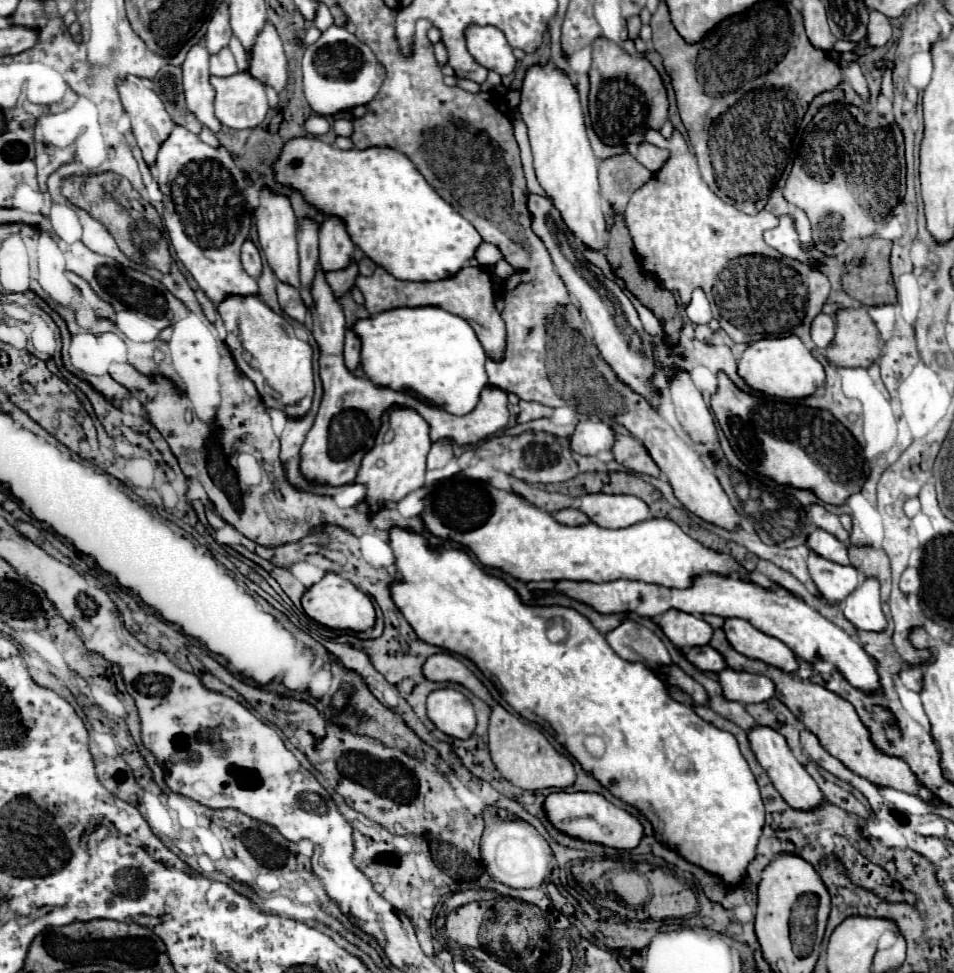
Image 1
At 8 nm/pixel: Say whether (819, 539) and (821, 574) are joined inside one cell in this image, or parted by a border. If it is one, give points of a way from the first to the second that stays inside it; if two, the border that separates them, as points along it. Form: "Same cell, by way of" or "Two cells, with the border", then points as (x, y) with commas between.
Two cells, with the border (810, 552), (819, 554), (819, 557), (827, 558), (828, 560), (838, 563), (839, 565), (847, 566), (849, 564)

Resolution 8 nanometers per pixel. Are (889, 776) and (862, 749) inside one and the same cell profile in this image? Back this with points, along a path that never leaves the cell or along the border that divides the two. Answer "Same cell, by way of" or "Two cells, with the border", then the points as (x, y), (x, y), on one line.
Same cell, by way of (871, 766)

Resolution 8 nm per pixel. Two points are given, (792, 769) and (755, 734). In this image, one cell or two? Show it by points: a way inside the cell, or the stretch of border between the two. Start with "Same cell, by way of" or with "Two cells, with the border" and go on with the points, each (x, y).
Same cell, by way of (773, 753)

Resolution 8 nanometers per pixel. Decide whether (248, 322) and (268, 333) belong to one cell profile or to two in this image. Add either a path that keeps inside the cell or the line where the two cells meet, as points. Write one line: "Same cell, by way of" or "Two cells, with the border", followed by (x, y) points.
Same cell, by way of (260, 325)

